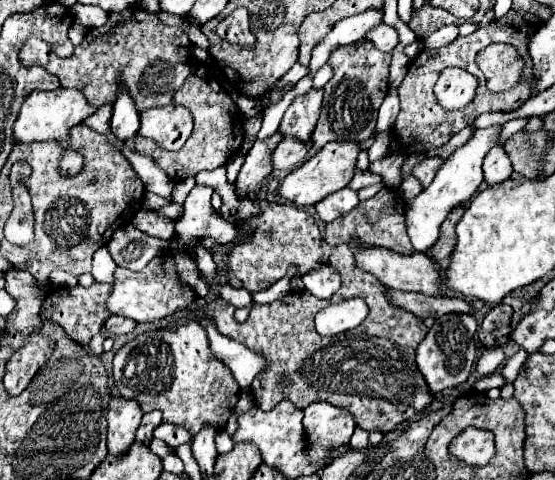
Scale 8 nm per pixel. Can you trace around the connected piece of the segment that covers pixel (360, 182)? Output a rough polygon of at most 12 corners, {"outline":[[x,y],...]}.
{"outline":[[361,173],[349,183],[351,189],[363,189],[367,185],[381,183],[381,175]]}

